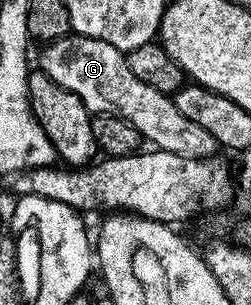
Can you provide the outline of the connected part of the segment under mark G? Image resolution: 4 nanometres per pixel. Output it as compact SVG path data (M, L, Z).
M71 34L49 41L43 48L46 49L39 54L37 67L52 78L52 82L64 86L64 90L72 90L91 114L107 112L129 120L143 141L151 140L155 149L171 151L172 154L213 157L219 151L216 138L212 138L208 130L196 126L196 122L184 118L167 93L152 90L148 82L140 82L140 78L132 74L126 61L127 53L116 46L100 38Z

